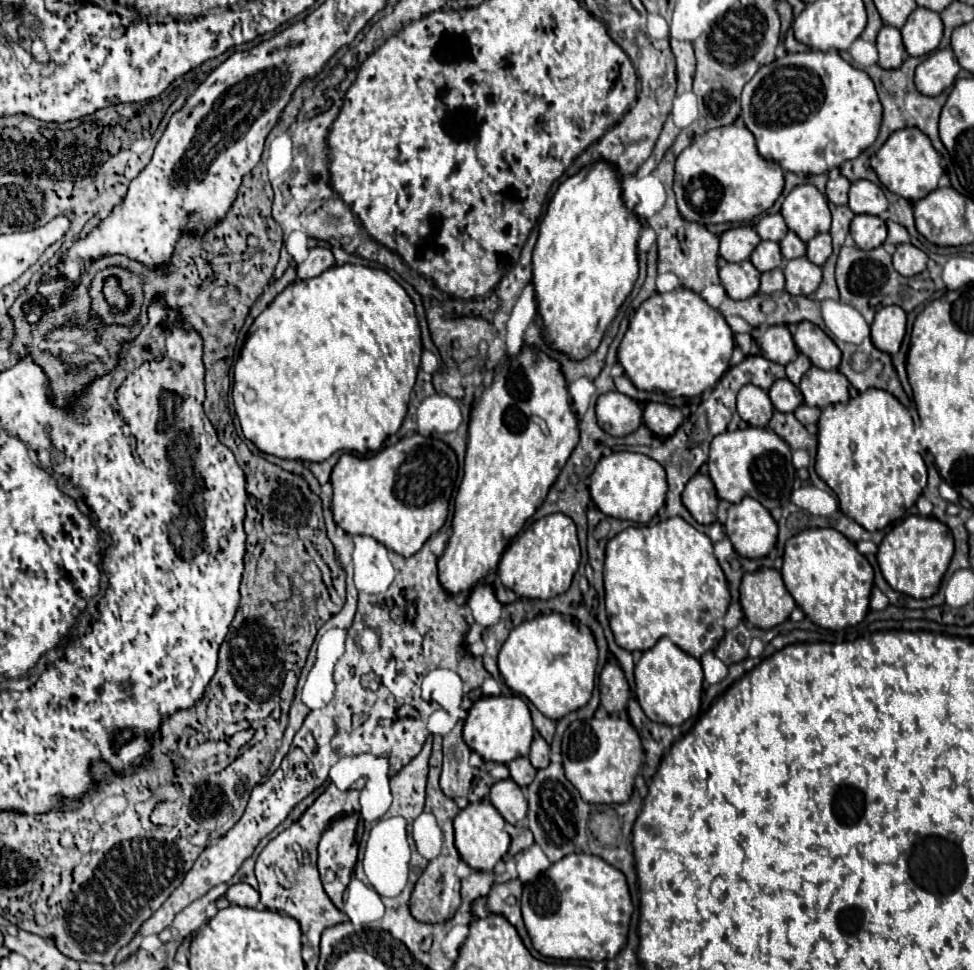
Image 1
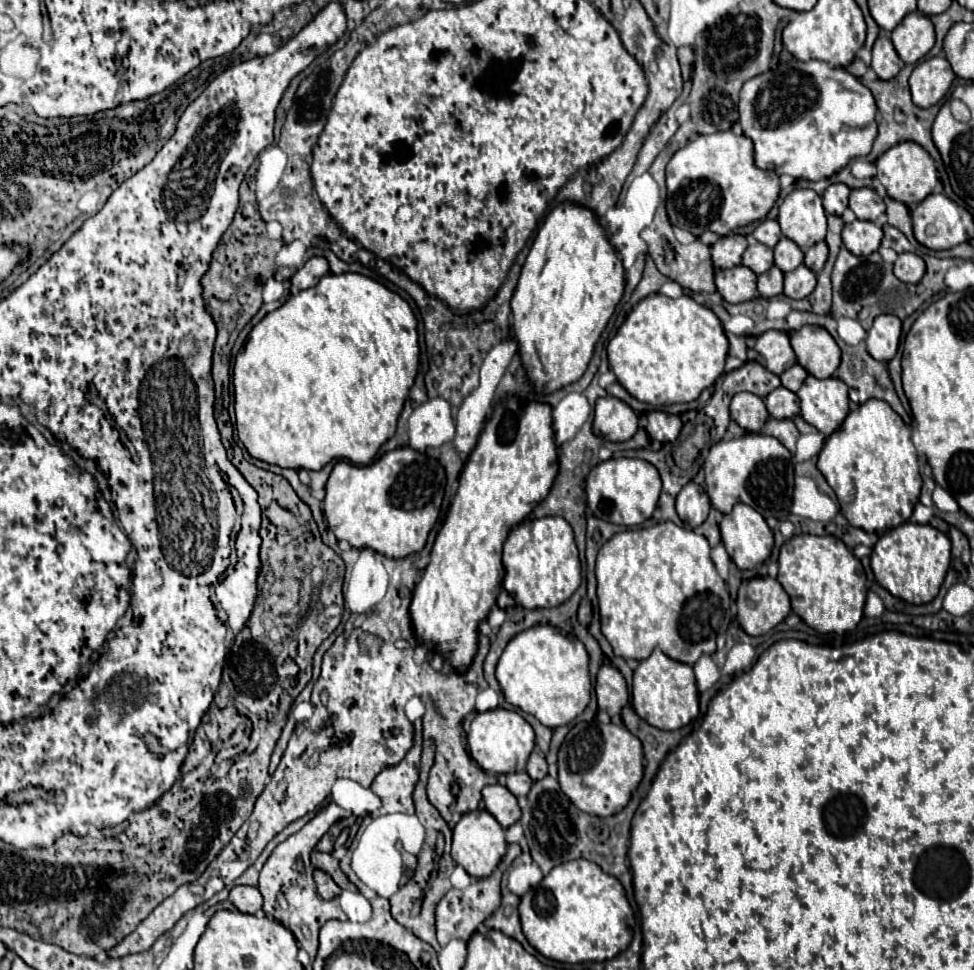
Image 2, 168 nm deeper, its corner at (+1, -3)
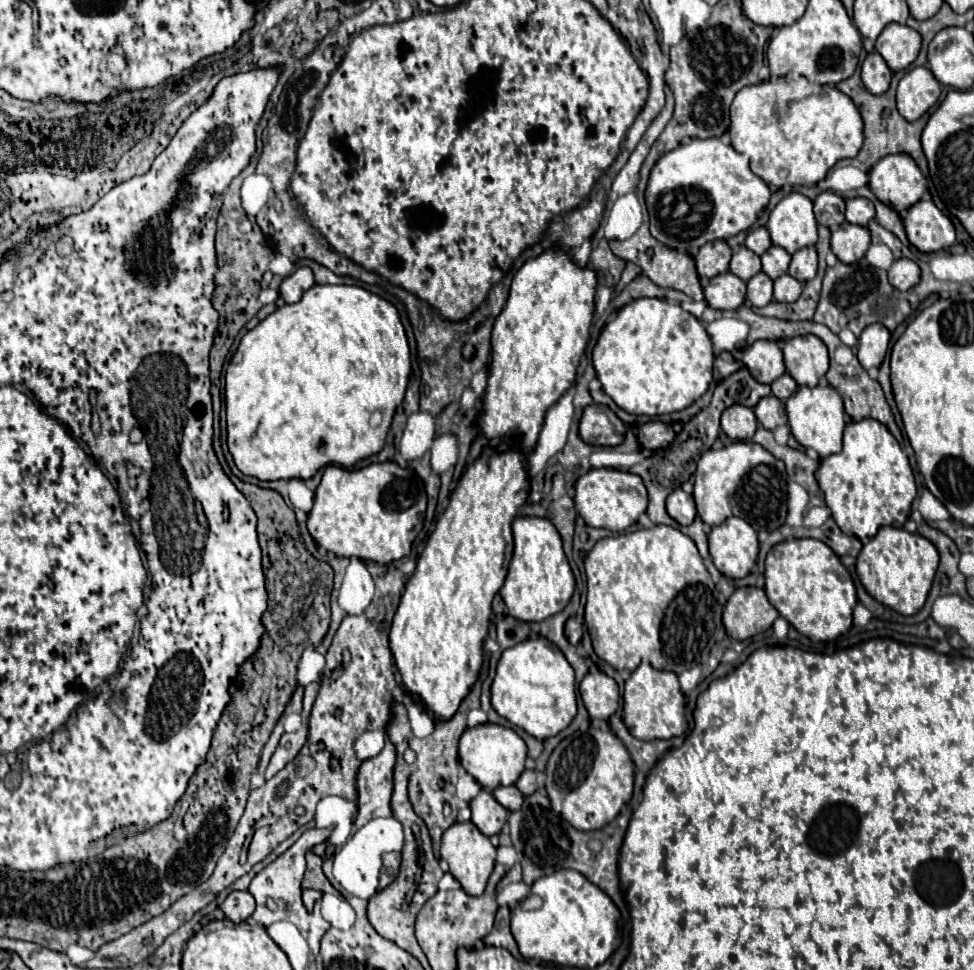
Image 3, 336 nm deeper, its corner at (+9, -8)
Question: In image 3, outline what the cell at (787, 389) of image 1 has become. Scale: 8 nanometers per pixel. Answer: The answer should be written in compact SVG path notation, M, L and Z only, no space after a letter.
M774 396L762 398L762 400L754 406L754 414L756 414L758 422L760 422L766 430L774 430L776 426L782 426L782 424L788 422L784 402L780 402L780 400L774 398Z

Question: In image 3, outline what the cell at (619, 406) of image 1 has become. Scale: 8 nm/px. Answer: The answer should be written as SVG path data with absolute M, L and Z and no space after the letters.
M590 404L580 418L580 438L590 446L618 446L624 440L624 424L608 406Z

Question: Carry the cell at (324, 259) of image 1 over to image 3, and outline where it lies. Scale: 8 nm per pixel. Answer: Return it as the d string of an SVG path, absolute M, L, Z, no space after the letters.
M298 268L294 274L282 280L280 284L280 296L286 304L294 304L302 298L302 294L314 286L314 274L310 268Z

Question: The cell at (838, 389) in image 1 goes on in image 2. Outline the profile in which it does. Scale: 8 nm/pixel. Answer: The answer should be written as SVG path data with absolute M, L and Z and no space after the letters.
M808 375L796 395L800 397L800 415L804 421L824 435L834 433L848 415L848 387L838 377L816 379Z

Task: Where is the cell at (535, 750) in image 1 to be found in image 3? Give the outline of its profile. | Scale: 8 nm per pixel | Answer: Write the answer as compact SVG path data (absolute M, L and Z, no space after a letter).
M524 770L522 776L520 776L518 782L516 782L516 788L518 788L524 796L534 794L536 788L538 788L538 776L536 776L536 772L534 772L534 770Z

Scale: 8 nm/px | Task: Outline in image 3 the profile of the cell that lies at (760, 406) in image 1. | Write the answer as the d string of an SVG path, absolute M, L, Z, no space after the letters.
M734 404L722 412L722 430L732 440L748 442L748 440L752 440L756 428L758 428L758 420L756 420L752 408Z

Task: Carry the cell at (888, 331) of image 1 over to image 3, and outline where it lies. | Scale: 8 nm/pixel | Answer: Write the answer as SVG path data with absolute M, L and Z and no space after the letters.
M870 324L858 340L860 364L866 370L870 370L874 366L878 368L888 352L888 344L890 344L890 332L882 324Z

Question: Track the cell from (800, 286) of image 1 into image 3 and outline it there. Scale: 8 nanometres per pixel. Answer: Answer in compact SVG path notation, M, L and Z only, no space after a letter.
M782 274L774 282L774 300L776 302L794 302L802 294L802 284L790 274Z

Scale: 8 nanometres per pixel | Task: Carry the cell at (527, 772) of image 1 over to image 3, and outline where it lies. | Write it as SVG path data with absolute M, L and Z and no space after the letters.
M500 786L500 788L496 788L492 794L494 794L494 798L496 798L506 810L510 810L510 812L522 808L524 796L518 792L516 786Z

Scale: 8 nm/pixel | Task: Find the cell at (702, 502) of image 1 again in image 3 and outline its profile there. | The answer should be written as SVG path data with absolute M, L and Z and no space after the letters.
M676 488L668 498L666 498L666 510L670 518L674 518L678 524L688 526L696 518L696 506L692 494L686 494L682 488Z

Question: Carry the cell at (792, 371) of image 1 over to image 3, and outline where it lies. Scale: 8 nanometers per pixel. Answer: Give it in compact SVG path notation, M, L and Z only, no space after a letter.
M782 374L774 384L772 384L772 394L778 398L778 400L786 400L794 394L794 390L798 388L796 380L790 376L790 374Z

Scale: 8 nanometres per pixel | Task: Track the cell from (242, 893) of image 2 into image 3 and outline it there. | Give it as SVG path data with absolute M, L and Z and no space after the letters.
M230 892L228 898L224 900L224 904L220 906L222 912L226 914L228 920L232 922L244 922L246 918L252 916L254 912L254 898L250 892Z

